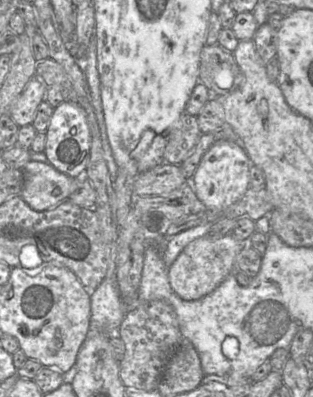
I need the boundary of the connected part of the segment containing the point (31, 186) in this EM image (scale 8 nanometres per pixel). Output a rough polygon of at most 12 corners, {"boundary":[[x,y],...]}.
{"boundary":[[30,160],[20,196],[36,211],[66,201],[78,180]]}

